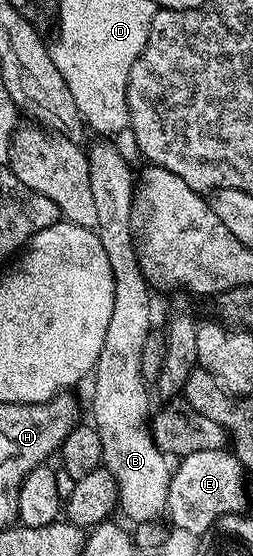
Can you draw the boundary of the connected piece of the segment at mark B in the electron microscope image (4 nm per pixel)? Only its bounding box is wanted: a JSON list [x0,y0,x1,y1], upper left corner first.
[87,142,173,522]

